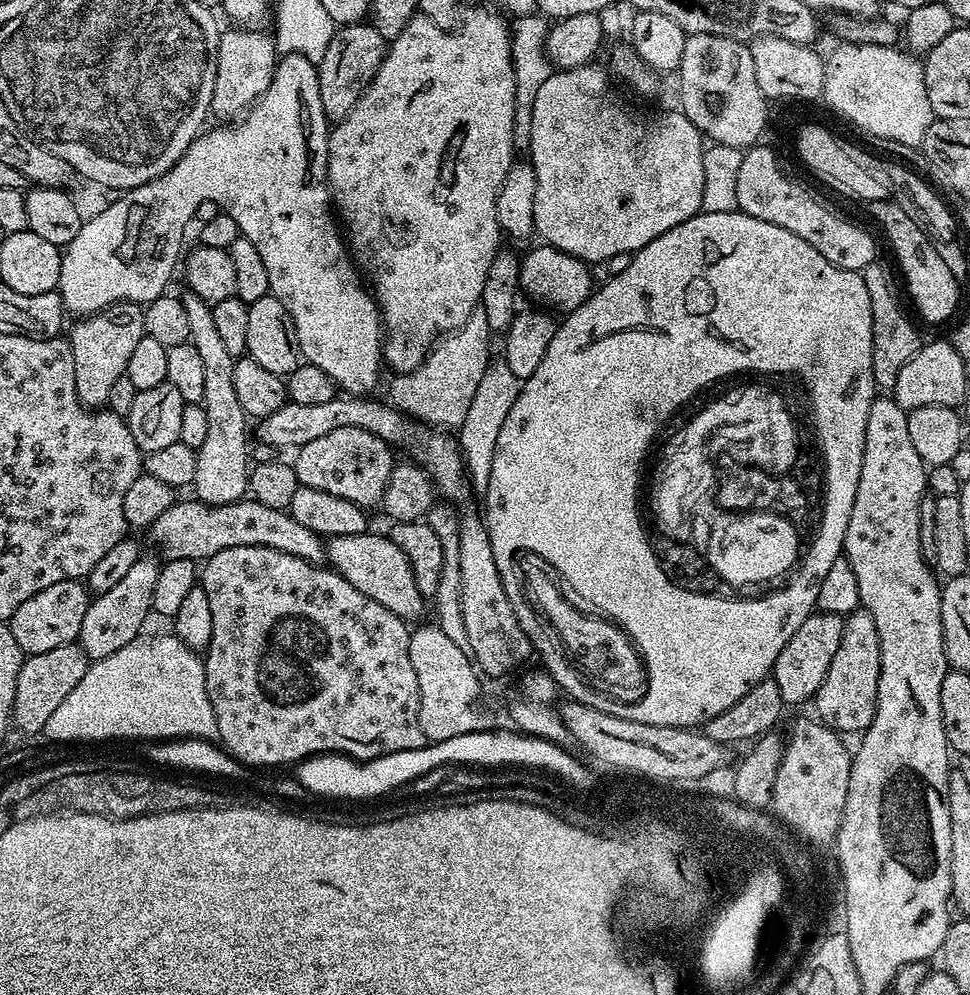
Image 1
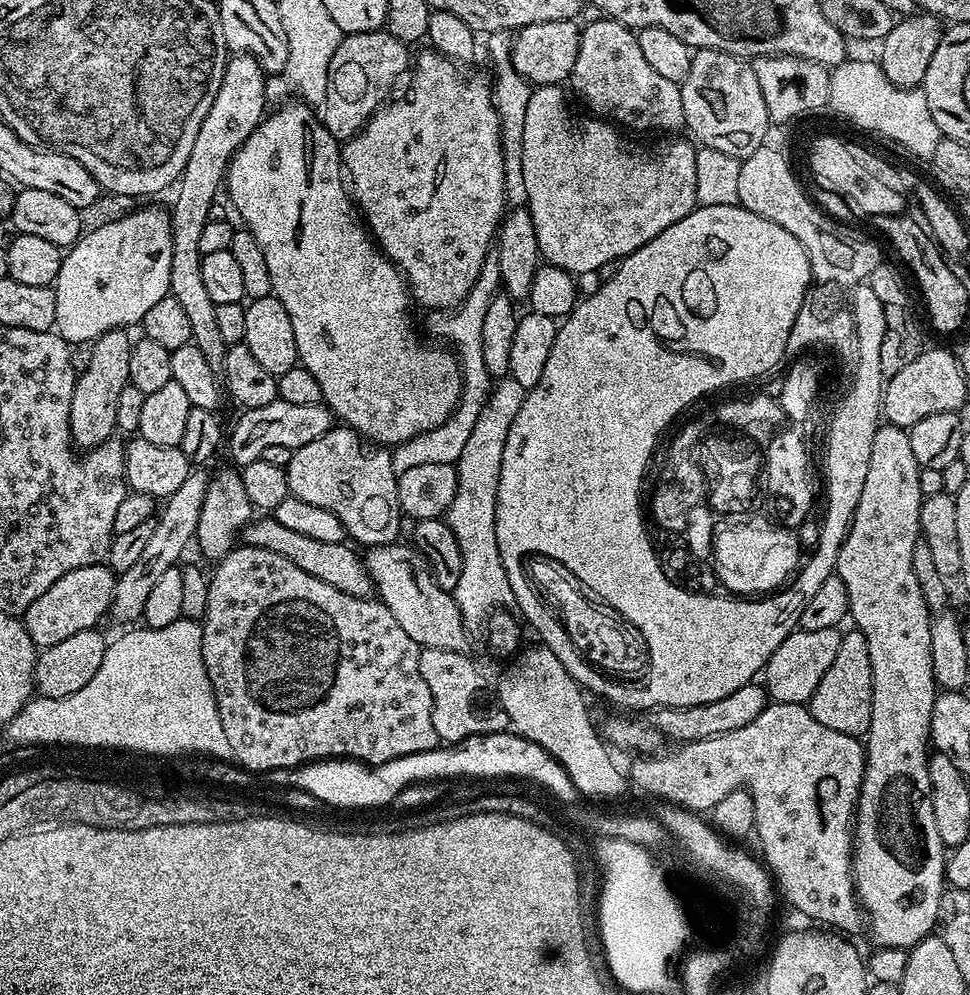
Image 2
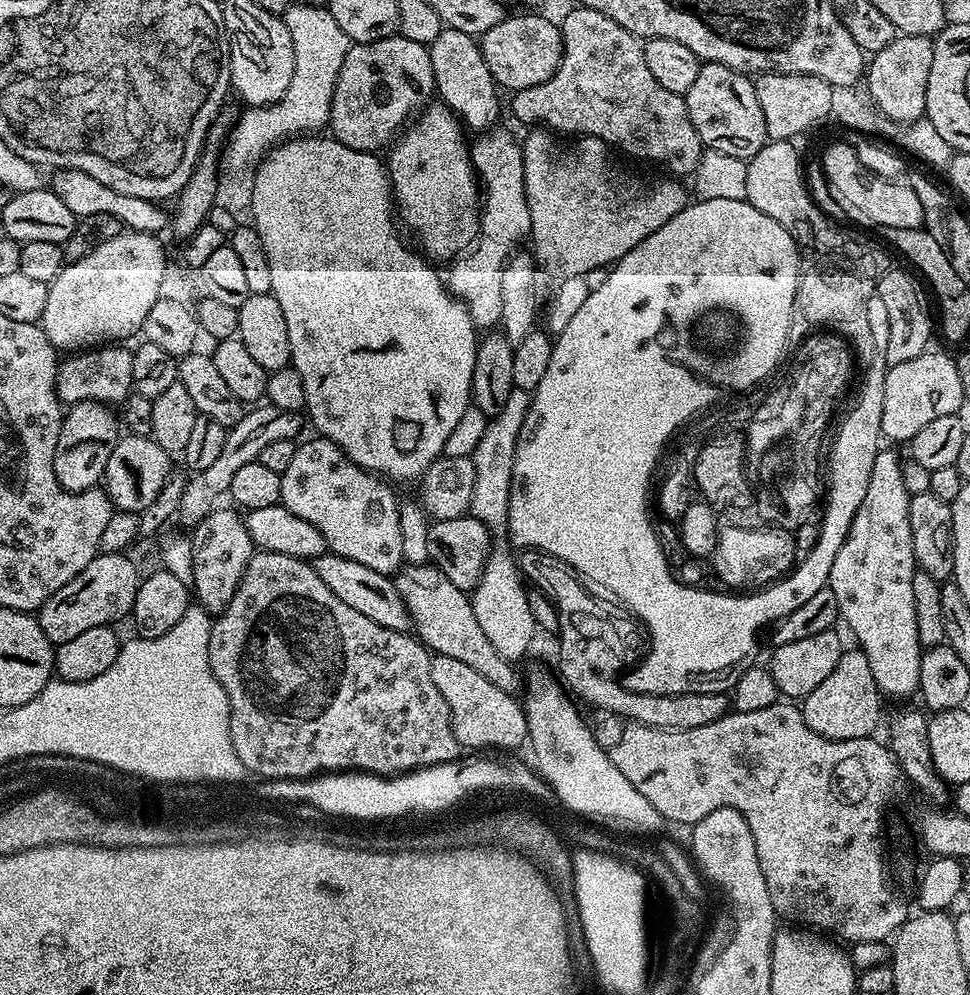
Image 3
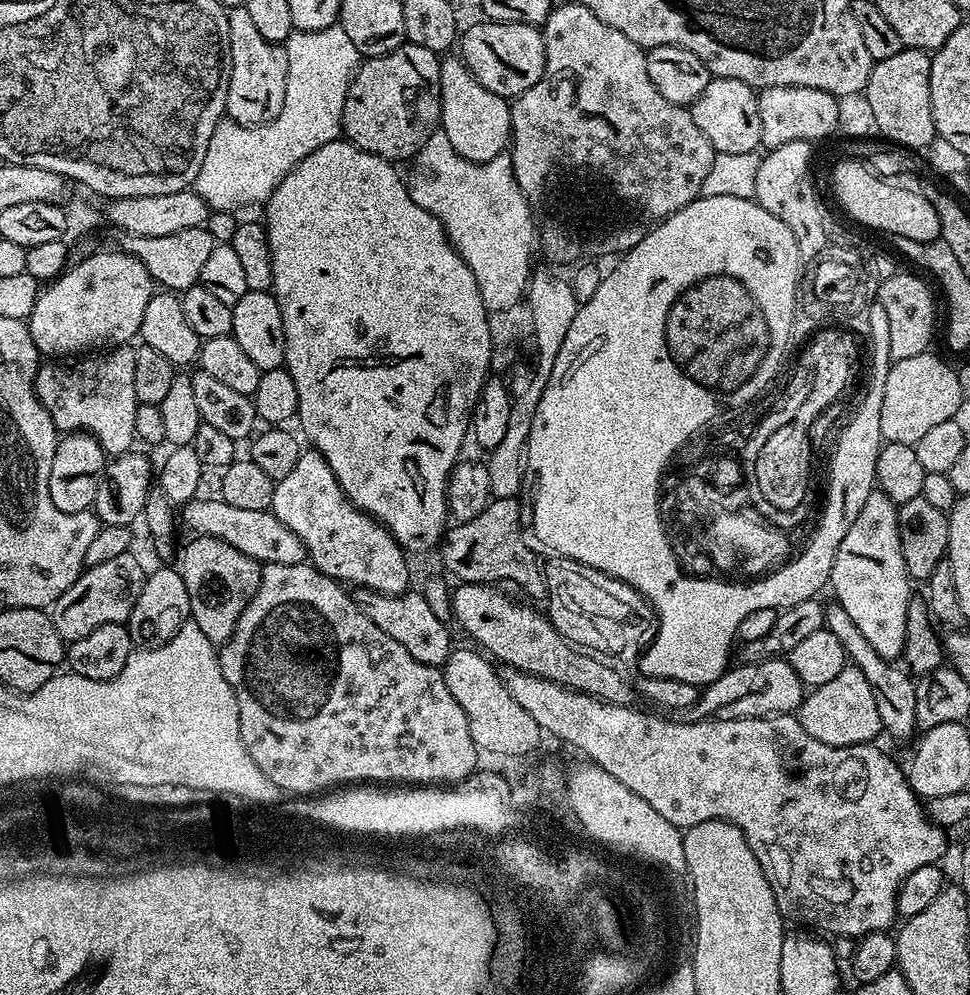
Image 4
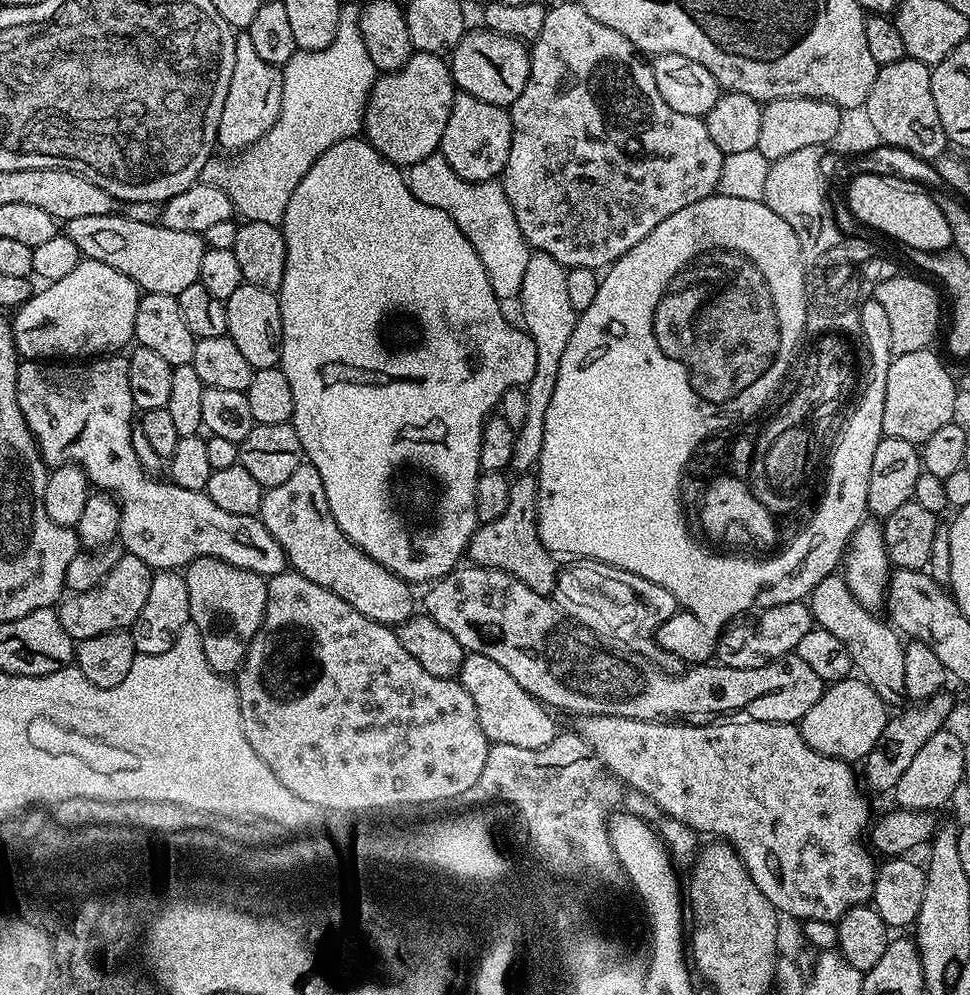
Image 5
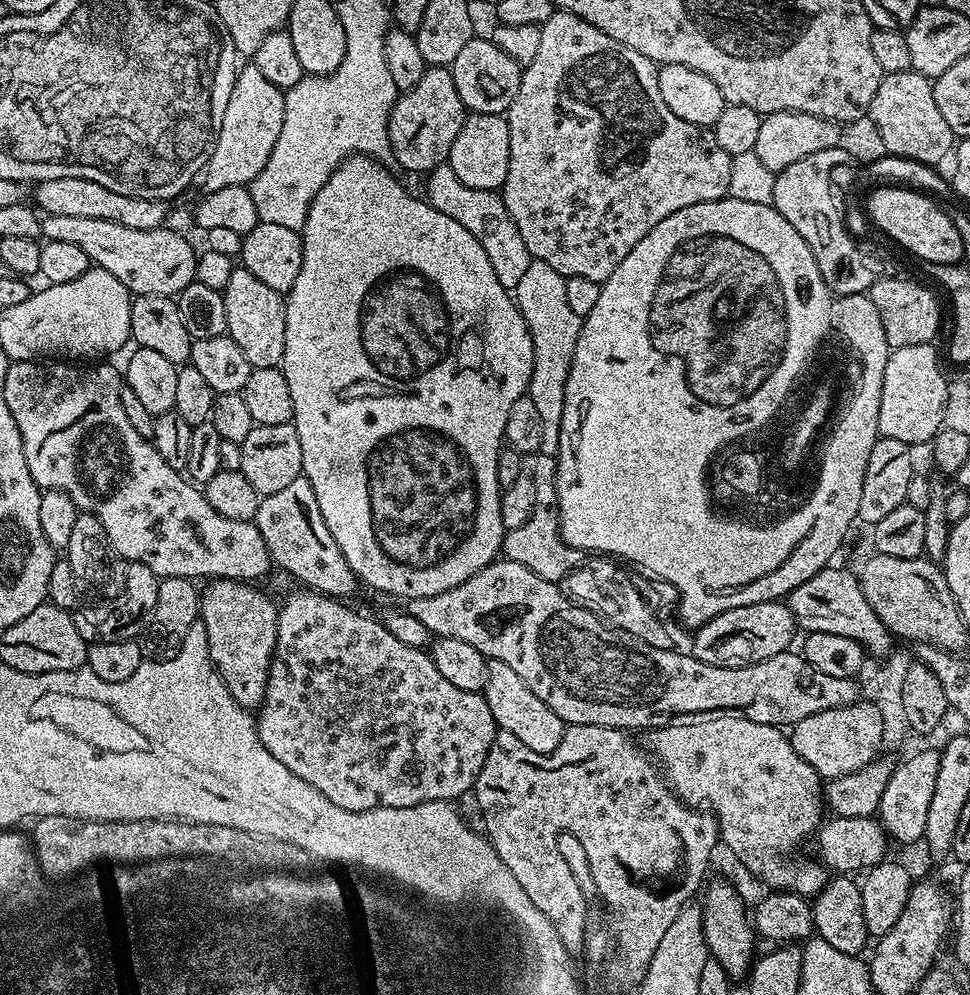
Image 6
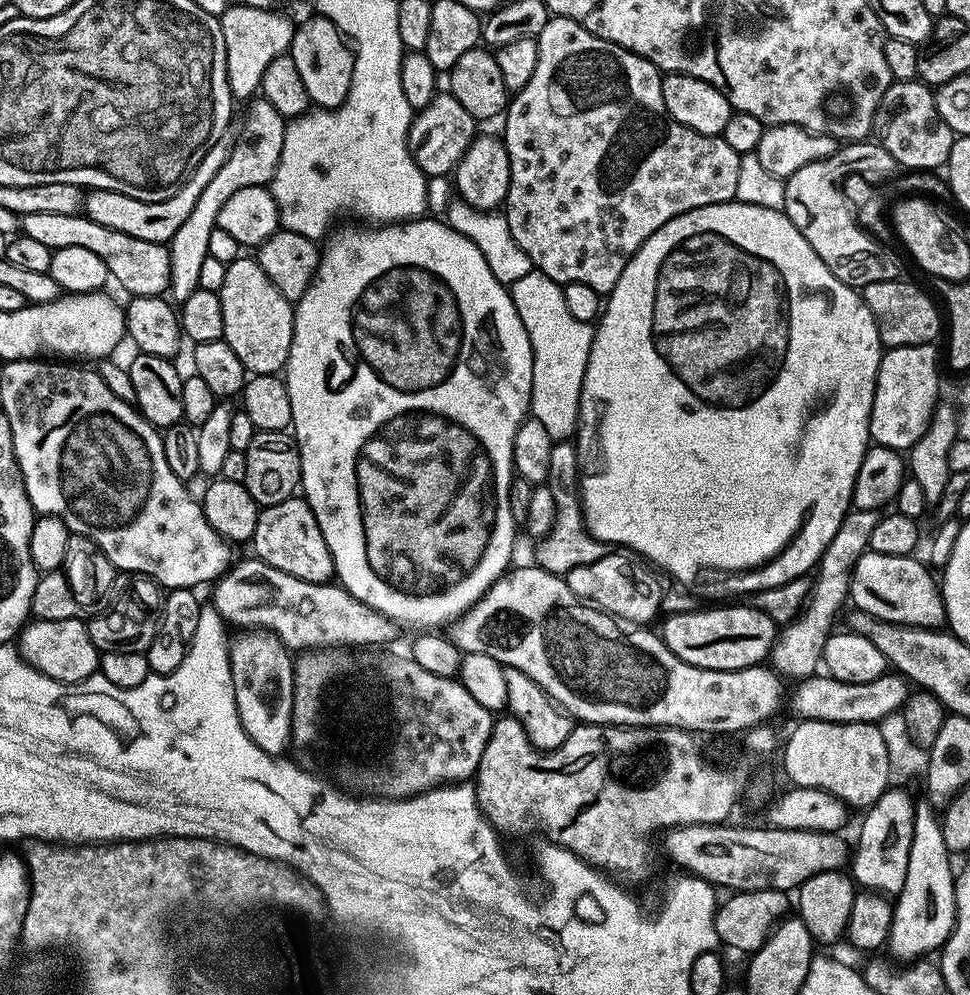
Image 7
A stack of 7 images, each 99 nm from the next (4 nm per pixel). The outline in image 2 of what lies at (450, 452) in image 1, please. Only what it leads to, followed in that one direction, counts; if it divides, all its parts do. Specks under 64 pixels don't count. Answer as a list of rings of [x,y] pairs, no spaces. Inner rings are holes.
[[[282,399],[270,402],[270,406],[258,406],[239,413],[240,421],[232,428],[232,437],[227,437],[226,452],[232,455],[231,463],[243,466],[261,459],[271,448],[288,448],[295,450],[306,446],[306,442],[314,442],[314,438],[322,438],[322,434],[334,427],[334,417],[327,404],[321,402],[314,406],[291,404]]]

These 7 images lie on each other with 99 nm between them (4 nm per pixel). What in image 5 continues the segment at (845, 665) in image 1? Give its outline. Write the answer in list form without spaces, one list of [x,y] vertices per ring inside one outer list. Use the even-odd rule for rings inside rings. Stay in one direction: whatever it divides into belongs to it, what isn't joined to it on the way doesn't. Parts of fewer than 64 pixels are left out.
[[[849,678],[829,683],[822,698],[818,698],[818,702],[814,702],[814,706],[810,706],[810,710],[806,710],[804,717],[798,721],[798,727],[802,738],[818,754],[832,756],[835,760],[860,762],[870,754],[870,750],[874,750],[874,742],[882,738],[882,730],[888,725],[889,719],[889,705],[884,704],[882,698],[878,698],[878,694],[868,685],[868,681],[863,678]]]

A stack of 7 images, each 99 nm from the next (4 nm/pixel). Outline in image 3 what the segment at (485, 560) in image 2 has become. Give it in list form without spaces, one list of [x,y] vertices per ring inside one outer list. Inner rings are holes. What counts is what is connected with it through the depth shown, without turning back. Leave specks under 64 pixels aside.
[[[513,388],[500,412],[489,419],[482,434],[482,442],[478,442],[478,446],[471,454],[474,462],[474,498],[470,498],[470,515],[483,522],[492,533],[492,551],[488,554],[480,581],[470,593],[472,609],[474,618],[478,618],[478,626],[482,626],[482,634],[490,638],[494,650],[498,650],[498,654],[502,654],[504,660],[513,662],[520,662],[527,654],[532,639],[535,638],[536,632],[538,633],[538,617],[530,610],[529,589],[524,588],[526,580],[518,560],[516,564],[515,558],[512,557],[513,549],[508,539],[514,454],[522,422],[526,422],[529,403],[529,393],[522,391],[521,388]]]

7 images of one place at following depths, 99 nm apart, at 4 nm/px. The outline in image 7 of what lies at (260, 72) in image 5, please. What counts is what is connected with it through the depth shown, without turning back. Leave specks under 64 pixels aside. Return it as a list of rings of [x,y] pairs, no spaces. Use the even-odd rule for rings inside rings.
[[[262,98],[253,99],[248,106],[244,112],[244,125],[240,128],[240,137],[229,147],[226,162],[222,162],[218,174],[214,174],[206,190],[202,190],[198,202],[194,202],[194,210],[190,210],[186,222],[182,222],[178,234],[174,234],[174,238],[167,245],[170,254],[170,296],[173,301],[183,302],[200,287],[198,273],[202,270],[202,262],[206,262],[208,257],[210,230],[217,228],[218,210],[235,192],[246,190],[246,186],[271,185],[274,170],[278,170],[278,158],[282,158],[286,117],[278,114],[278,110],[274,110],[274,106],[270,106],[270,102]]]

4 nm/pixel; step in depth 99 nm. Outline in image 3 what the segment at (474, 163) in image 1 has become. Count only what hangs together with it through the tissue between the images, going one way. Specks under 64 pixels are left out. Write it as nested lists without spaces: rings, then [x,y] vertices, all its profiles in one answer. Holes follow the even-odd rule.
[[[432,102],[397,135],[386,152],[388,179],[392,182],[392,195],[399,219],[402,224],[404,219],[403,227],[408,227],[416,235],[415,243],[432,262],[451,261],[461,255],[480,231],[482,188],[478,183],[476,169],[472,166],[469,141],[464,141],[464,135],[466,132],[460,117],[455,116],[442,102]]]

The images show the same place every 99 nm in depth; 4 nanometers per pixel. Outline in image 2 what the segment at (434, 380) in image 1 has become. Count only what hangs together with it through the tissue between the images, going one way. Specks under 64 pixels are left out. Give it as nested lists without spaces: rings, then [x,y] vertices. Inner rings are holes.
[[[490,254],[482,266],[482,274],[474,282],[470,294],[455,309],[449,320],[436,320],[432,324],[432,332],[436,336],[445,336],[449,340],[451,351],[455,352],[456,359],[460,362],[460,401],[450,418],[442,426],[429,432],[418,434],[404,444],[395,445],[391,449],[392,465],[399,474],[411,470],[413,466],[427,466],[442,462],[455,465],[456,459],[462,454],[470,433],[474,430],[474,422],[478,422],[478,414],[482,414],[482,406],[486,406],[488,393],[494,387],[494,378],[486,370],[486,363],[482,358],[482,326],[485,325],[486,310],[490,302],[501,289],[500,271],[495,255]]]

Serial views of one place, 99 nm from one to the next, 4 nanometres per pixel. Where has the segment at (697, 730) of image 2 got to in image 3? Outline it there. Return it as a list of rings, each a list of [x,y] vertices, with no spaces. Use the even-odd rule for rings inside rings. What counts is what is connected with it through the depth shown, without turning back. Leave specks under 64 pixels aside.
[[[560,648],[559,679],[563,687],[581,701],[585,700],[592,708],[605,712],[608,716],[617,716],[628,724],[641,724],[658,730],[695,730],[698,726],[710,726],[718,718],[727,716],[730,700],[723,692],[699,692],[698,694],[638,694],[625,688],[619,679],[593,670],[580,659],[573,656],[572,649]]]

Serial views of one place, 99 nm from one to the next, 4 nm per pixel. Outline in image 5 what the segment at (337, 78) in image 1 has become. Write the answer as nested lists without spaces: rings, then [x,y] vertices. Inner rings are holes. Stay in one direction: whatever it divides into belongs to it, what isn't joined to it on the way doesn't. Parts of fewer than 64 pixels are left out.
[[[413,51],[412,56],[397,72],[385,72],[376,81],[368,94],[368,105],[364,111],[363,135],[368,143],[397,166],[407,166],[422,162],[427,156],[433,156],[442,142],[442,133],[446,122],[450,122],[450,106],[457,94],[452,82],[452,69],[444,56],[435,56],[429,52]]]

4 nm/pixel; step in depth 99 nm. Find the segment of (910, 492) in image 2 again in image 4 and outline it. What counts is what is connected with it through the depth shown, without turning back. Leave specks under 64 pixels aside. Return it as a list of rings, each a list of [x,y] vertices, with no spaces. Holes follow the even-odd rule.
[[[873,490],[870,498],[862,506],[858,518],[854,518],[854,526],[846,530],[846,538],[842,538],[842,546],[838,546],[838,554],[834,558],[832,567],[832,579],[830,592],[834,595],[835,603],[840,605],[854,626],[858,626],[866,642],[882,654],[882,658],[896,662],[904,655],[904,643],[906,642],[906,606],[914,595],[913,581],[906,570],[906,558],[902,558],[902,542],[898,534],[898,505],[886,494],[879,490]]]

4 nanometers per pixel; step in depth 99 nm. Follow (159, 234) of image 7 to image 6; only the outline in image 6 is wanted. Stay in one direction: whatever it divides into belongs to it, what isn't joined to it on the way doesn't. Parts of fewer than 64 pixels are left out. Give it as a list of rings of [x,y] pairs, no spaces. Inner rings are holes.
[[[54,178],[41,180],[35,185],[35,207],[44,214],[67,214],[78,218],[102,218],[118,226],[130,226],[130,230],[150,230],[159,228],[168,216],[169,201],[147,200],[130,194],[118,194],[98,182],[86,178]]]

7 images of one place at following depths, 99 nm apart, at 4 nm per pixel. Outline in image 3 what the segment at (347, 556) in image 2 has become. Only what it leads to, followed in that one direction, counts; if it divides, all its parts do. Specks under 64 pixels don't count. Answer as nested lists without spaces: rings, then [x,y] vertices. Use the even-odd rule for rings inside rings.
[[[327,551],[324,555],[317,557],[314,567],[318,578],[346,602],[346,606],[358,610],[370,622],[378,622],[378,626],[389,628],[395,632],[408,632],[410,621],[406,602],[402,602],[402,594],[398,594],[396,581],[392,576],[378,574],[378,570],[370,570],[370,566],[362,566],[362,562],[354,562],[350,558],[342,558],[338,554]]]

